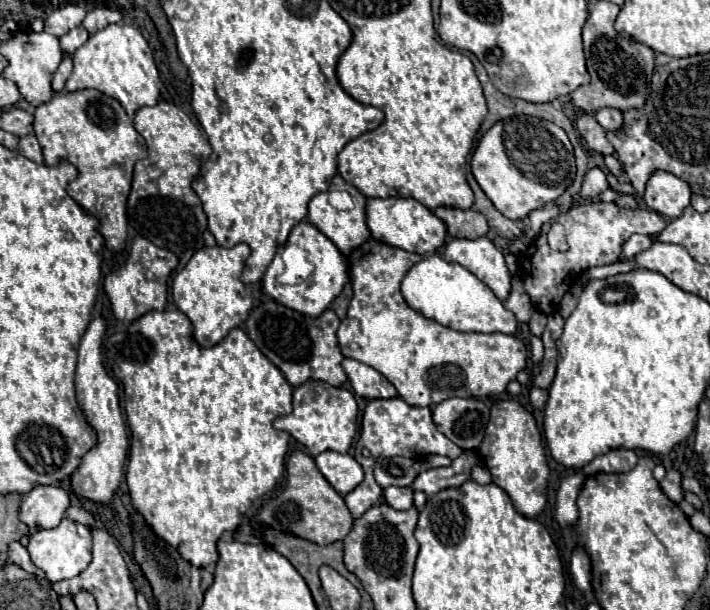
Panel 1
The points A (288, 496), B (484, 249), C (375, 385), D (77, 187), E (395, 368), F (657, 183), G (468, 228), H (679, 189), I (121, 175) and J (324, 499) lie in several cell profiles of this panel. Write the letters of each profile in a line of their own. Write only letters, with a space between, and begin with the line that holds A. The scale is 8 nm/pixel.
A J
B
C
D I
E
F H
G

